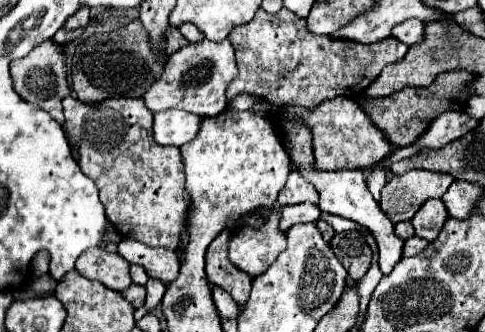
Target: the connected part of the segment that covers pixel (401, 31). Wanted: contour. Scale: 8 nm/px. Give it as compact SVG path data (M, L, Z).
M406 20L404 24L398 24L396 28L392 28L390 38L396 38L396 40L412 46L412 44L422 40L422 30L424 30L424 22L420 22L420 20Z

